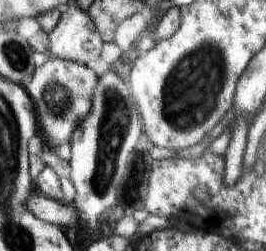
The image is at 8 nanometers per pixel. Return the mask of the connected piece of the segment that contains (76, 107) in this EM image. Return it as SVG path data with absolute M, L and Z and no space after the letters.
M48 57L47 61L45 61L41 66L34 69L34 73L30 77L29 81L23 86L26 92L29 94L29 97L32 99L34 103L34 109L36 110L37 115L37 124L41 129L41 133L43 133L43 137L45 137L45 142L49 143L49 147L53 150L57 150L59 154L64 156L64 152L68 150L69 155L69 147L71 146L71 139L73 139L73 131L79 127L79 123L81 123L81 119L85 119L85 115L89 115L89 111L93 109L93 91L95 91L95 87L97 87L97 74L87 65L81 65L81 63L77 63L75 61L69 61L69 59L61 59L59 57Z

